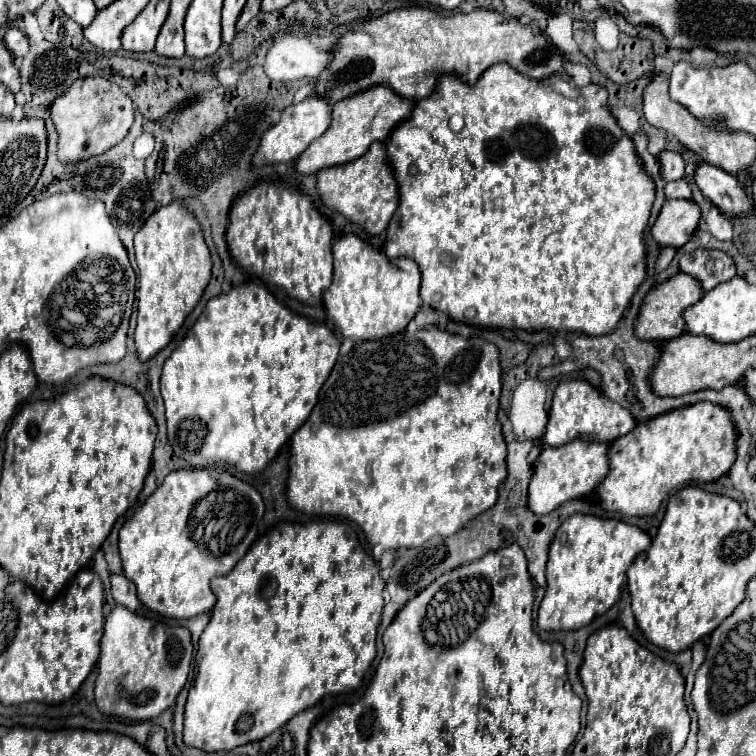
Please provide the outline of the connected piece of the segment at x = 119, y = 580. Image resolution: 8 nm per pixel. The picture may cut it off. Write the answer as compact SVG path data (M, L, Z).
M112 575L112 597L118 605L124 605L130 611L136 611L140 607L140 601L136 597L136 587L132 581L128 581L124 575Z

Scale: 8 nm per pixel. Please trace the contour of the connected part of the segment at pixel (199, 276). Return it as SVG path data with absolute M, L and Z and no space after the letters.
M180 201L158 207L146 219L142 229L134 237L134 249L140 269L138 325L134 339L138 357L146 361L168 345L172 335L198 305L212 275L212 261L198 219Z

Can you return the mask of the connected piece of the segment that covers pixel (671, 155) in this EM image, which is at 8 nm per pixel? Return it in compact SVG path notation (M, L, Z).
M662 151L660 153L660 169L662 169L662 177L666 181L676 181L684 177L684 159L678 151Z

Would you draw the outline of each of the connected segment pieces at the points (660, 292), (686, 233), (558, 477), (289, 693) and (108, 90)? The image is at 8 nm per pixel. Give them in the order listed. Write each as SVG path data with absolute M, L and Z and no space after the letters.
M678 273L672 279L664 281L662 285L656 285L652 293L648 293L648 299L644 299L644 307L640 309L638 325L636 325L636 337L646 339L646 341L656 341L656 343L666 343L668 339L676 339L686 331L684 323L684 311L686 307L696 305L696 299L702 299L704 291L696 279L690 275Z
M666 201L654 227L652 237L662 247L682 247L696 231L700 221L700 207L694 201Z
M574 439L564 447L544 447L534 465L534 477L528 487L530 511L536 515L548 515L566 501L594 493L610 471L608 451L610 451L608 443L588 439Z
M316 521L311 523L278 523L272 527L266 535L256 539L252 547L248 549L248 555L244 555L236 567L222 577L214 577L210 581L210 587L216 595L216 605L210 613L210 623L204 629L200 637L200 647L196 653L196 665L198 675L194 681L194 687L188 693L186 701L186 713L184 713L184 743L202 751L230 751L238 745L246 745L252 741L260 741L274 733L278 727L282 727L288 719L292 719L296 713L312 707L318 703L326 693L344 693L354 691L364 675L368 673L374 657L376 657L376 629L380 625L380 613L382 613L382 589L384 581L380 579L380 567L364 551L360 545L356 533L351 531L345 523L337 521Z
M86 77L72 83L72 87L50 105L50 117L60 135L58 159L62 163L78 163L120 143L134 121L134 107L116 83L102 77Z

